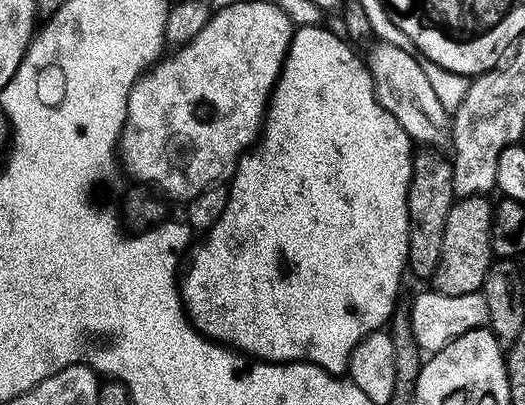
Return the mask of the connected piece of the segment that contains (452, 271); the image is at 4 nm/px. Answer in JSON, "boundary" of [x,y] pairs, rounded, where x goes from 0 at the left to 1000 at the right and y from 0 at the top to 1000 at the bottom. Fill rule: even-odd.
{"boundary":[[[928,484],[880,486],[863,494],[857,531],[850,531],[850,580],[842,580],[842,640],[834,640],[827,677],[829,721],[850,728],[912,723],[928,669],[941,647],[937,620],[939,499]]]}

